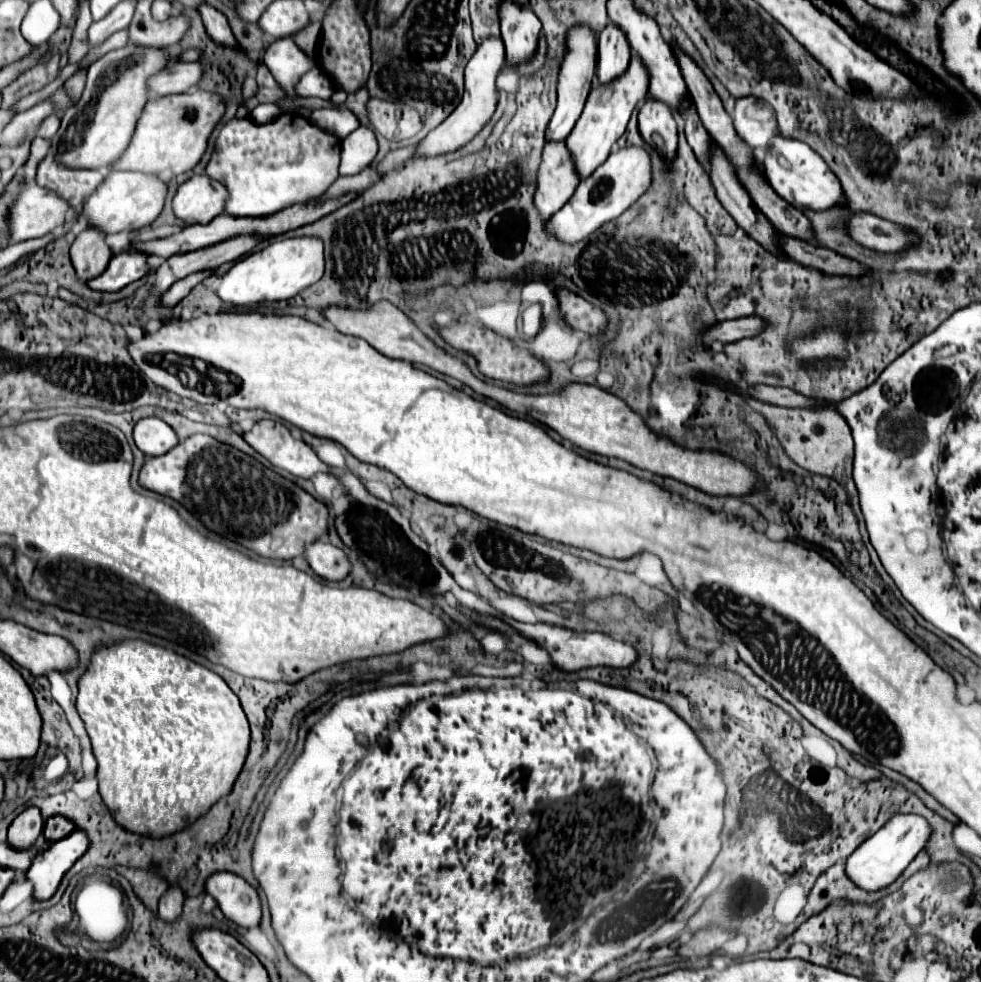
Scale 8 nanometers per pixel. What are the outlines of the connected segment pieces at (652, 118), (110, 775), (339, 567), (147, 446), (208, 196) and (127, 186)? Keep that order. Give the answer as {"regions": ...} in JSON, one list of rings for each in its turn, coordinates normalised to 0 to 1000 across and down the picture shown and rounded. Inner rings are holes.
{"regions":[[[[660,101],[651,111],[651,133],[660,146],[672,152],[678,162],[686,162],[690,154],[690,127],[682,107]]],[[[123,653],[115,659],[99,661],[99,665],[93,671],[91,683],[81,693],[78,726],[87,736],[87,744],[93,753],[95,769],[99,773],[99,795],[101,795],[101,810],[103,810],[105,818],[109,820],[109,824],[115,830],[115,834],[119,836],[119,840],[129,844],[129,848],[144,848],[154,854],[168,854],[168,852],[193,842],[203,832],[207,832],[223,814],[233,810],[246,783],[248,783],[250,771],[254,767],[254,755],[256,755],[254,736],[252,736],[248,720],[244,718],[242,708],[229,698],[229,693],[221,685],[213,683],[211,679],[201,677],[199,673],[180,667],[174,661],[166,661],[162,657],[154,657],[148,653]]],[[[321,551],[311,557],[311,567],[319,581],[333,592],[350,592],[358,584],[356,567],[333,551]]],[[[162,425],[142,427],[136,435],[136,447],[138,447],[138,453],[148,463],[154,463],[154,465],[168,463],[176,453],[182,451],[178,439]]],[[[199,178],[189,184],[176,203],[176,215],[191,229],[195,227],[213,227],[219,221],[229,217],[231,195],[225,186],[211,180]]],[[[115,174],[101,188],[101,192],[93,201],[89,201],[85,219],[93,229],[105,233],[105,237],[144,233],[162,221],[168,211],[168,201],[170,186],[164,184],[160,178],[150,178],[142,174]]]]}

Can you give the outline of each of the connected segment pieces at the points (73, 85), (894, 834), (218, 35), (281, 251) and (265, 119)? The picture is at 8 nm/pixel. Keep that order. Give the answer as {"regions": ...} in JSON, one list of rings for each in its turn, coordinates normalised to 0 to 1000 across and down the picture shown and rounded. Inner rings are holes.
{"regions":[[[[81,70],[74,78],[70,78],[70,80],[66,82],[64,91],[66,91],[66,95],[70,97],[72,103],[78,103],[78,101],[83,99],[85,89],[87,89],[87,76],[89,76],[89,70]]],[[[912,830],[904,840],[900,840],[890,852],[880,856],[863,875],[861,891],[880,907],[898,907],[906,903],[910,897],[918,893],[925,881],[933,875],[933,871],[943,863],[947,854],[949,842],[937,830]]],[[[203,5],[203,13],[205,13],[205,19],[211,27],[211,34],[219,40],[219,42],[225,42],[227,46],[242,46],[238,34],[235,34],[235,27],[231,23],[231,17],[221,11],[219,7],[215,5]]],[[[297,241],[286,243],[272,249],[266,256],[260,256],[248,264],[244,264],[233,278],[227,280],[227,288],[223,292],[223,302],[231,309],[254,311],[264,307],[288,307],[297,304],[315,290],[323,288],[331,276],[329,262],[329,245],[325,241]]],[[[280,105],[262,107],[262,109],[256,113],[256,121],[258,121],[260,125],[274,125],[274,123],[278,123],[282,117],[284,117],[284,109],[282,109]]]]}

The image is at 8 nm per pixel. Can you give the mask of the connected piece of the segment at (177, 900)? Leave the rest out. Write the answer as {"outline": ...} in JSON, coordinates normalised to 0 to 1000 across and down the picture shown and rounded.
{"outline":[[[180,901],[172,903],[172,911],[162,918],[162,934],[164,934],[164,938],[176,940],[178,936],[182,936],[185,930],[187,930],[187,926],[185,926],[187,918],[189,918],[189,911],[185,909],[185,905],[180,905]]]}

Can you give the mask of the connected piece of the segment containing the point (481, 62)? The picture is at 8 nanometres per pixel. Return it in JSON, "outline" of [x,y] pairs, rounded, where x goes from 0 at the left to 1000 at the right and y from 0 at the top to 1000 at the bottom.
{"outline":[[[494,40],[484,56],[480,58],[476,70],[474,70],[474,95],[470,105],[464,109],[464,113],[445,129],[441,131],[435,140],[431,140],[425,150],[423,156],[425,160],[445,160],[445,158],[456,158],[462,156],[470,150],[474,150],[503,119],[505,109],[507,109],[507,91],[505,91],[505,78],[509,74],[509,70],[513,68],[515,62],[515,48],[511,40]]]}

